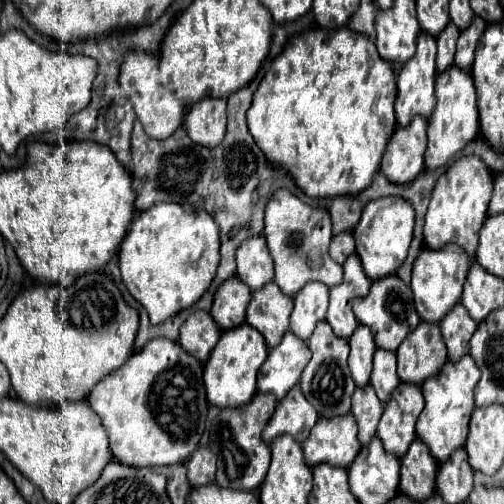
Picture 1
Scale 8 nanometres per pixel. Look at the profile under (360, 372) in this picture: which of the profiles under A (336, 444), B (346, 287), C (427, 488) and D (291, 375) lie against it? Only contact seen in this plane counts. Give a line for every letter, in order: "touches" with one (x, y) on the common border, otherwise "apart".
A: apart
B: touches (353, 331)
C: apart
D: apart

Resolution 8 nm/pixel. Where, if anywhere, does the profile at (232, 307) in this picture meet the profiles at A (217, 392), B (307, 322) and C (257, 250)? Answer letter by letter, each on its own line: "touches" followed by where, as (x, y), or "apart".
A: touches (235, 327)
B: apart
C: touches (245, 283)

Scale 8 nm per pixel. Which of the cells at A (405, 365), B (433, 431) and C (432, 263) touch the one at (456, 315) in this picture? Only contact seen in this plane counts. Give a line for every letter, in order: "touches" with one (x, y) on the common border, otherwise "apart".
A: touches (443, 341)
B: touches (459, 359)
C: touches (447, 311)

